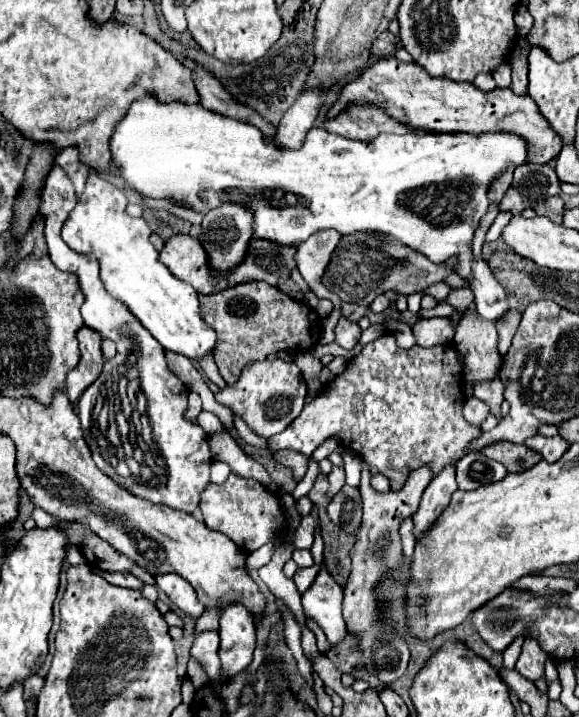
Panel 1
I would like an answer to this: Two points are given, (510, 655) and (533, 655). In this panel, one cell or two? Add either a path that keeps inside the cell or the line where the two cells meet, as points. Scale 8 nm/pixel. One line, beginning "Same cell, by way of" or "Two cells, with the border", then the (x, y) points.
Two cells, with the border (516, 668), (518, 658), (522, 653), (522, 644), (524, 644), (525, 637), (527, 636)

